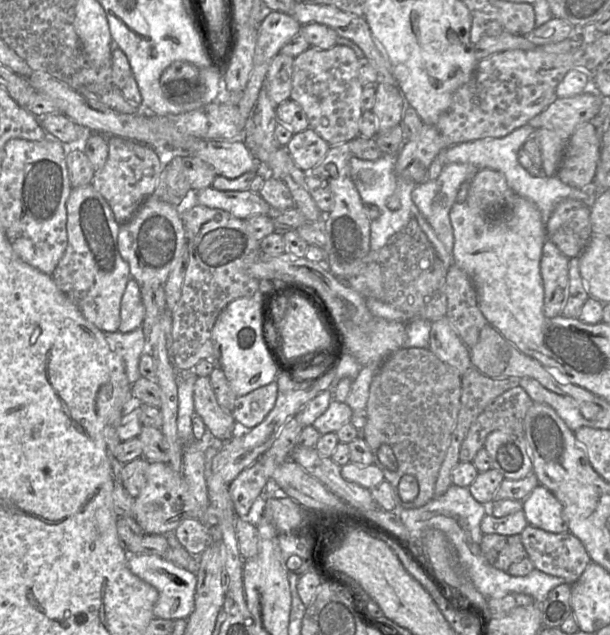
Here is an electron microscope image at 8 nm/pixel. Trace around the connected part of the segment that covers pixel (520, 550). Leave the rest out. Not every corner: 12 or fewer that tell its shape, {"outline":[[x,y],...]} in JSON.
{"outline":[[483,534],[487,561],[505,572],[527,557],[520,534]]}

